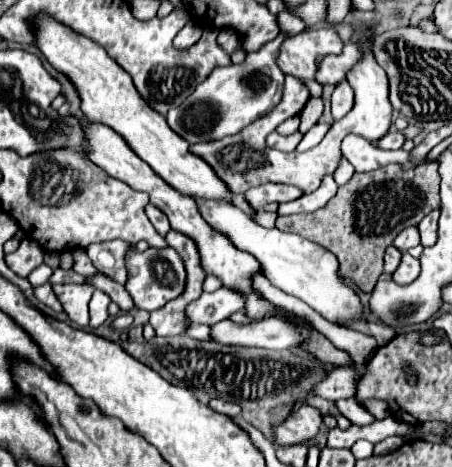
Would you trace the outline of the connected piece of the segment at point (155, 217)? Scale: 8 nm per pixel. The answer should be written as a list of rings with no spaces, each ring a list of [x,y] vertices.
[[[148,205],[148,207],[146,207],[146,215],[148,215],[150,223],[154,225],[154,229],[156,229],[160,235],[166,235],[166,233],[170,231],[168,217],[166,217],[166,215],[164,215],[160,209],[156,209],[154,205]]]

